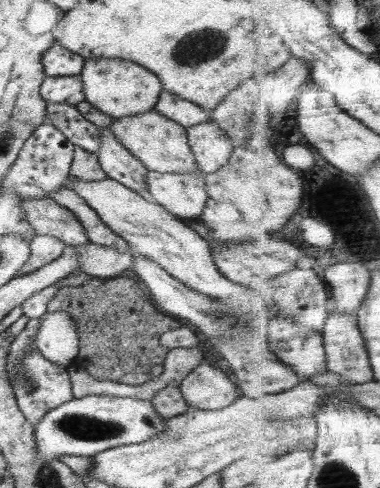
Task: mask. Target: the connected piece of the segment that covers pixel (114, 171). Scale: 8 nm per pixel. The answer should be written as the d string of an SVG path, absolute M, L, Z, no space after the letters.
M108 126L99 127L101 145L97 150L97 159L102 170L116 182L141 194L146 200L152 200L148 192L146 179L149 170L111 133Z

